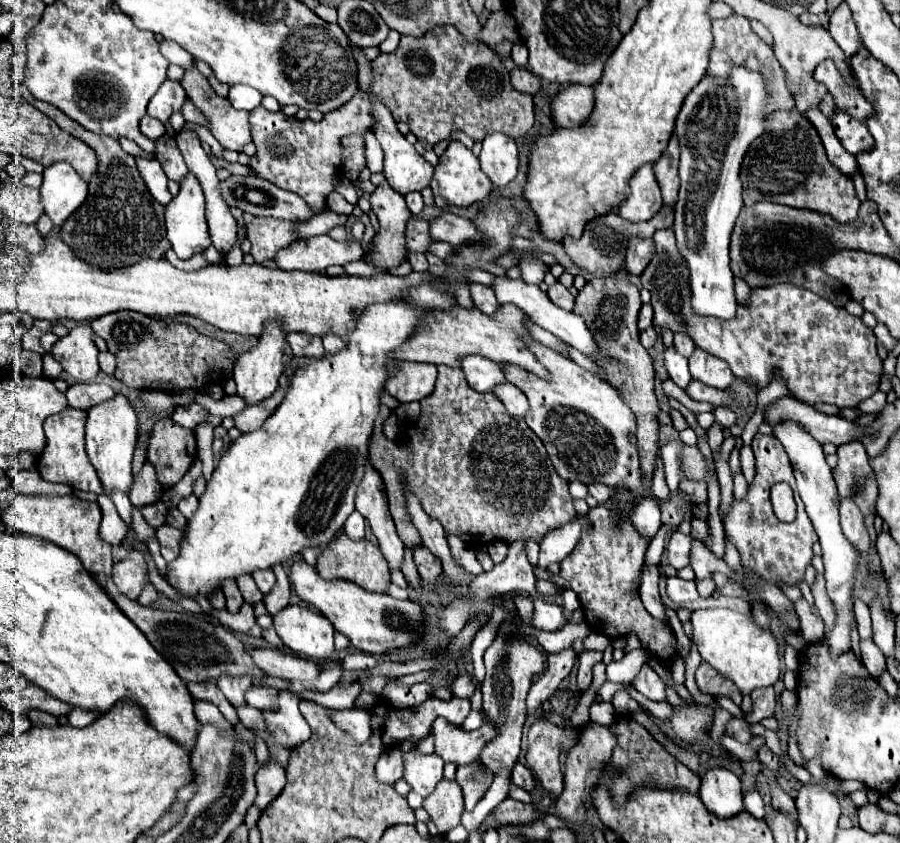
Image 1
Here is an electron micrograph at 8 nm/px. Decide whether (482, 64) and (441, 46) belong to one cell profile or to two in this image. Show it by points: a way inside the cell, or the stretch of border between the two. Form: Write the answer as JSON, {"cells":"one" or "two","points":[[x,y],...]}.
{"cells":"one","points":[[462,57]]}

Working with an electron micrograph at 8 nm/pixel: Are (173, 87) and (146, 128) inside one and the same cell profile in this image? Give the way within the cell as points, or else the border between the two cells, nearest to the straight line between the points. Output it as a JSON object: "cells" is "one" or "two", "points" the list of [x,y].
{"cells":"two","points":[[147,114],[165,123],[165,127],[167,129],[166,135]]}

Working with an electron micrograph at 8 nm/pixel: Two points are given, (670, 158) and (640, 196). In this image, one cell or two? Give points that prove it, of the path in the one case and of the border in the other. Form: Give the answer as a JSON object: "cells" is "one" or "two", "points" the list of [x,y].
{"cells":"two","points":[[653,164],[654,176],[656,177],[657,183],[660,187],[660,192],[662,193],[662,204]]}

